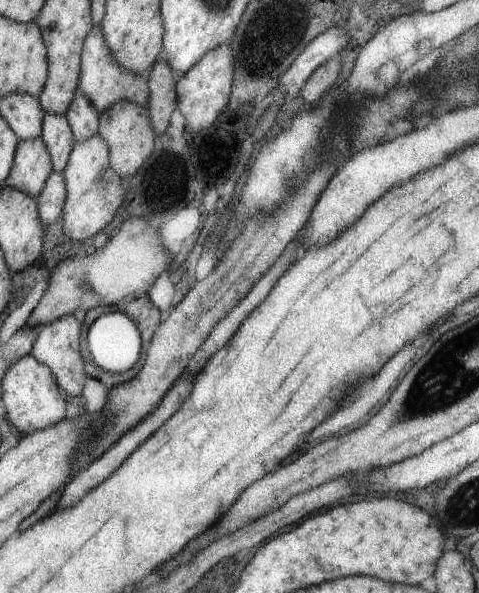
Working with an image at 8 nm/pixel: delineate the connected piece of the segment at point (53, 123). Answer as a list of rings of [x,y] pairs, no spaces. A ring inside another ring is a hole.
[[[46,113],[41,139],[43,139],[43,143],[45,143],[47,151],[49,151],[53,171],[63,173],[75,145],[71,127],[67,123],[66,117]]]

